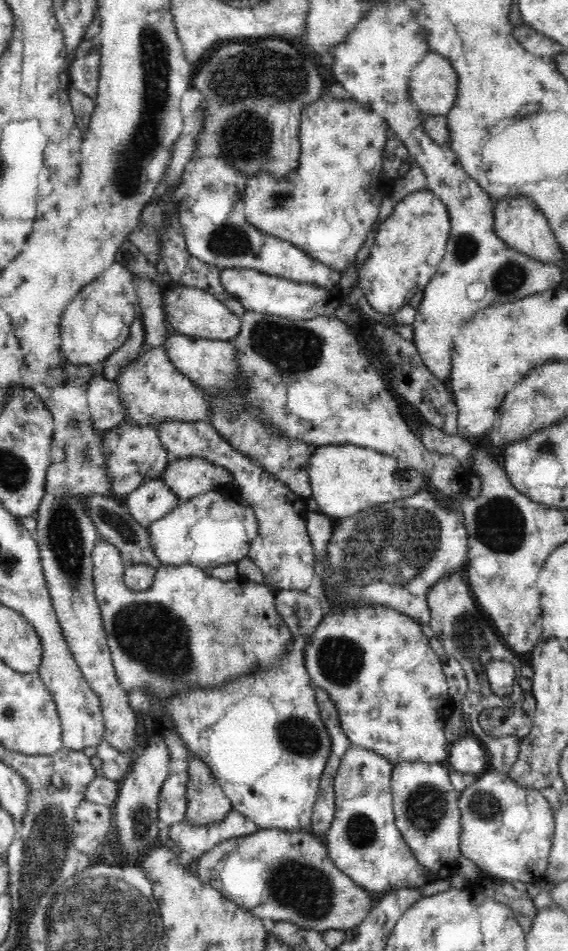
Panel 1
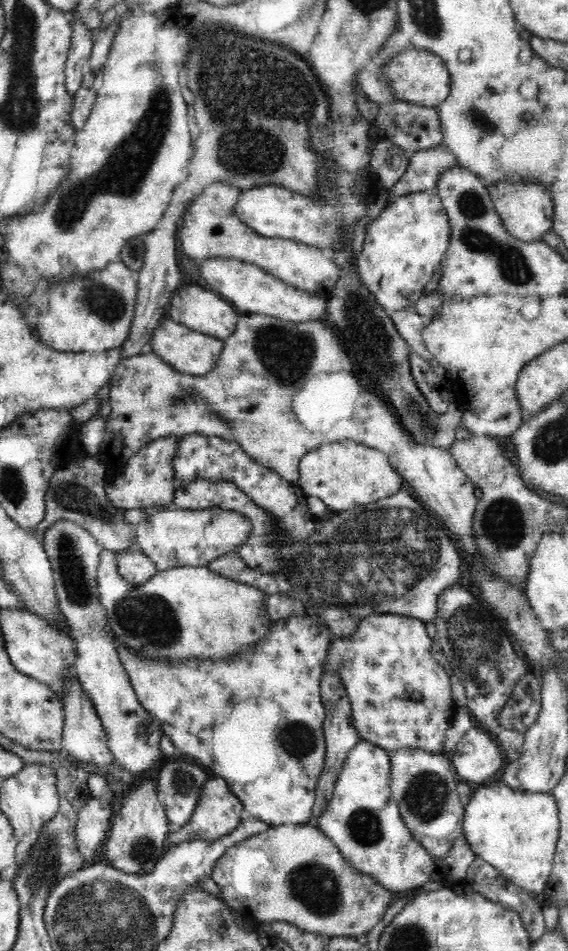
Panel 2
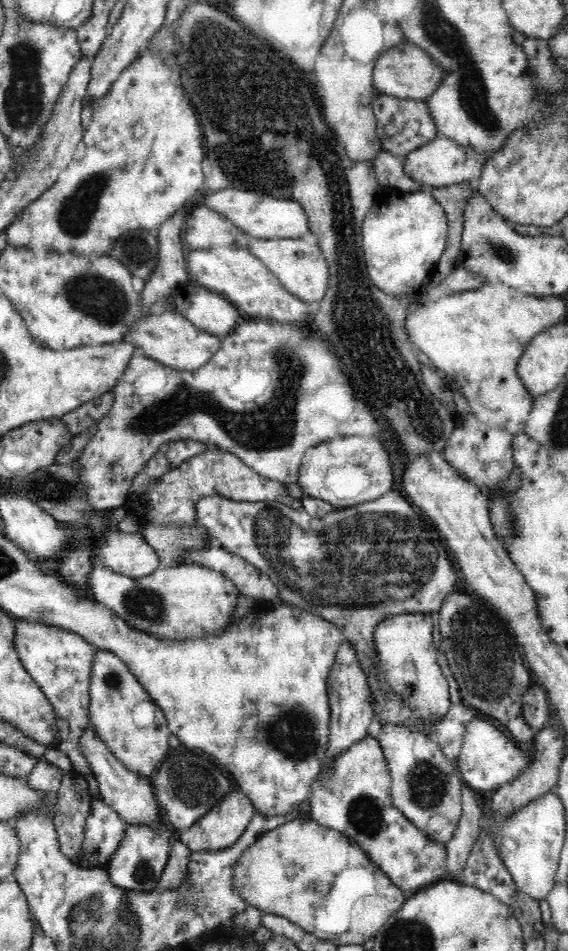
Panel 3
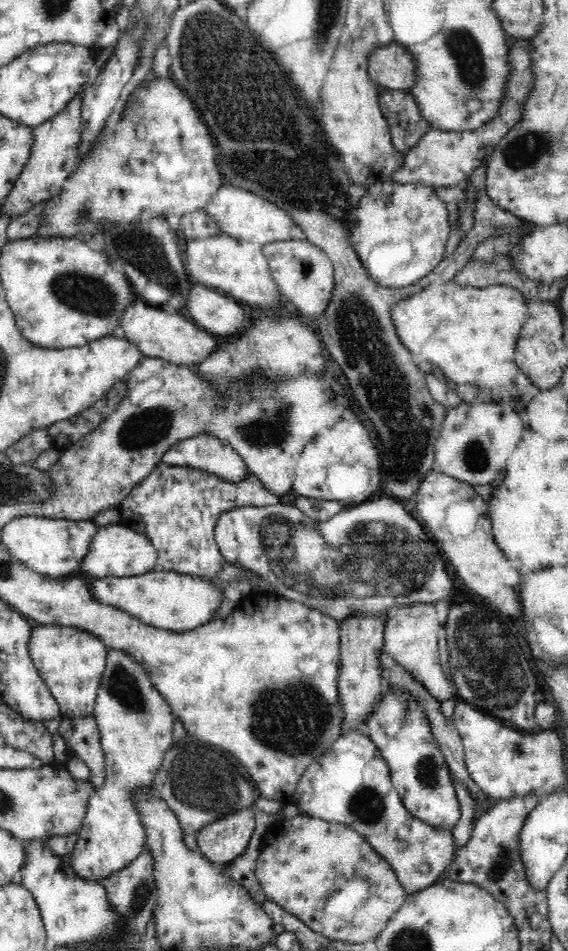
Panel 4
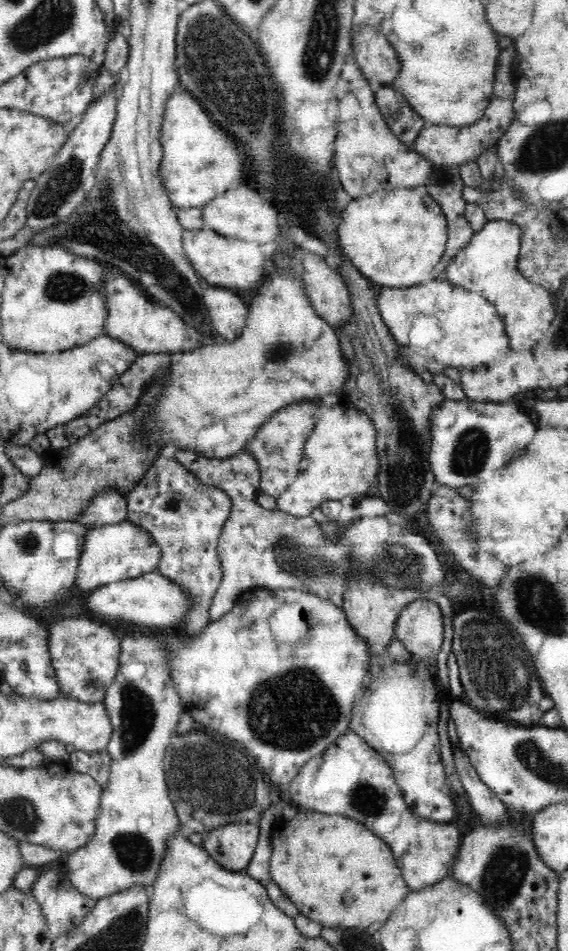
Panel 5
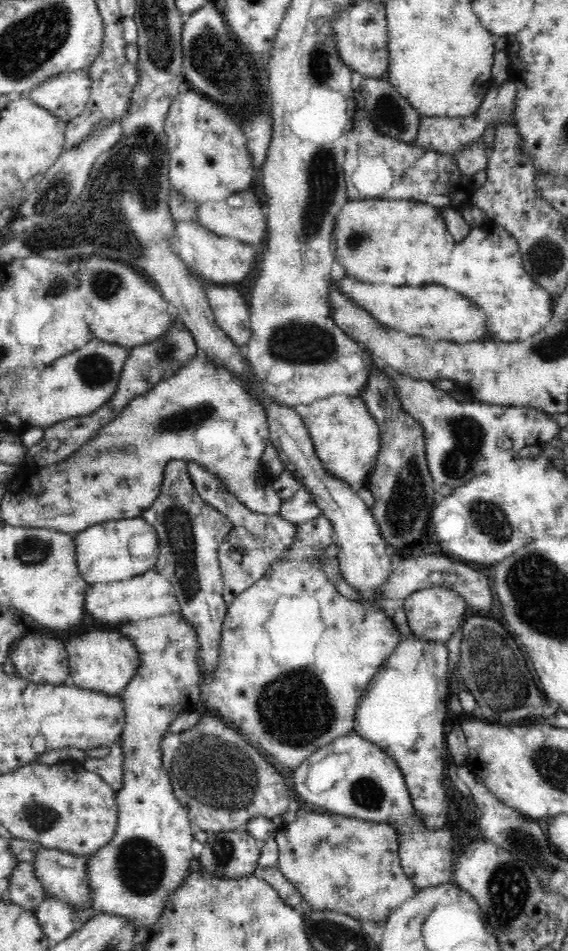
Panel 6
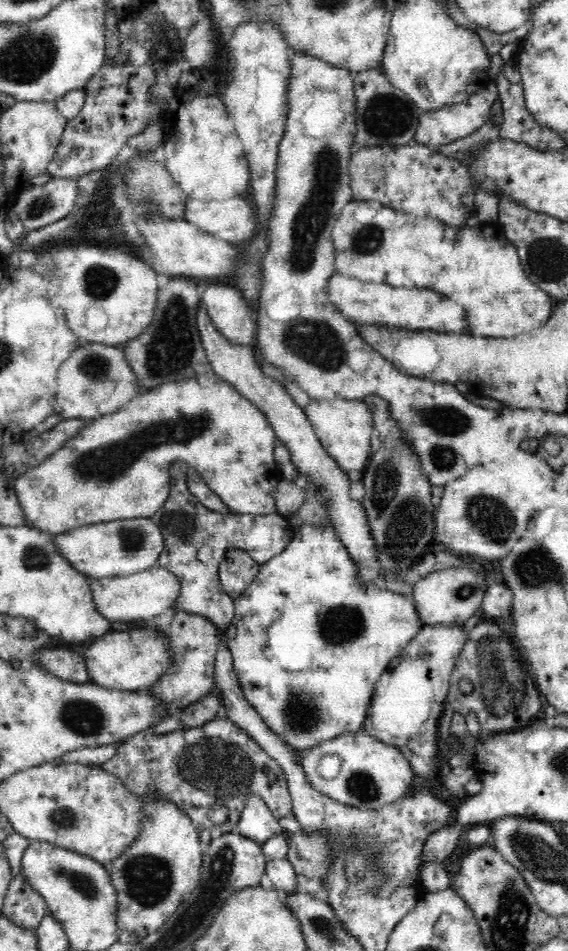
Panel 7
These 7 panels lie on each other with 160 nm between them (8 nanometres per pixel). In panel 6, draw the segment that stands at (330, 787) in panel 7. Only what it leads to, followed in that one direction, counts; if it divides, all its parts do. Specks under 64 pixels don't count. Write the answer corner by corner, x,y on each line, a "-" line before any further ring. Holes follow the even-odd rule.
352,733
319,748
294,771
294,788
300,800
314,805
321,811
392,825
399,838
401,868
418,890
452,882
452,872
454,872
452,830
448,826
444,826
442,832
428,829
424,821
415,813
403,772
397,762
368,739
-
331,752
336,754
348,752
352,756
352,766
346,770
348,780
338,782
332,790
322,794
310,792
306,779
309,776
311,763
318,762

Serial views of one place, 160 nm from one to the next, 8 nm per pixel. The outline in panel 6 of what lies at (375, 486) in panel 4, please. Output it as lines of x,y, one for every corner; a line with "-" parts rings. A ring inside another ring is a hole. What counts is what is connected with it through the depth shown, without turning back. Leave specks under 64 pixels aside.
345,394
332,395
309,405
294,405
310,433
316,455
328,474
352,487
366,485
380,450
380,433
376,419
364,400
-
301,484
295,492
295,495
281,502
279,513
288,522
300,525
316,518
321,512
320,507
316,505
316,501
312,500
312,495

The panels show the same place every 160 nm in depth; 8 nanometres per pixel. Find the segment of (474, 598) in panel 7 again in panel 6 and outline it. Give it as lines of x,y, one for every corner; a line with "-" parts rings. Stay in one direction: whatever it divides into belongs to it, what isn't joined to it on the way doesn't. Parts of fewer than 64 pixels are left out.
430,586
424,590
418,590
401,603
407,616
411,634
420,640
429,640
430,642
447,643
466,618
466,612
468,612
466,601
455,590
443,586

